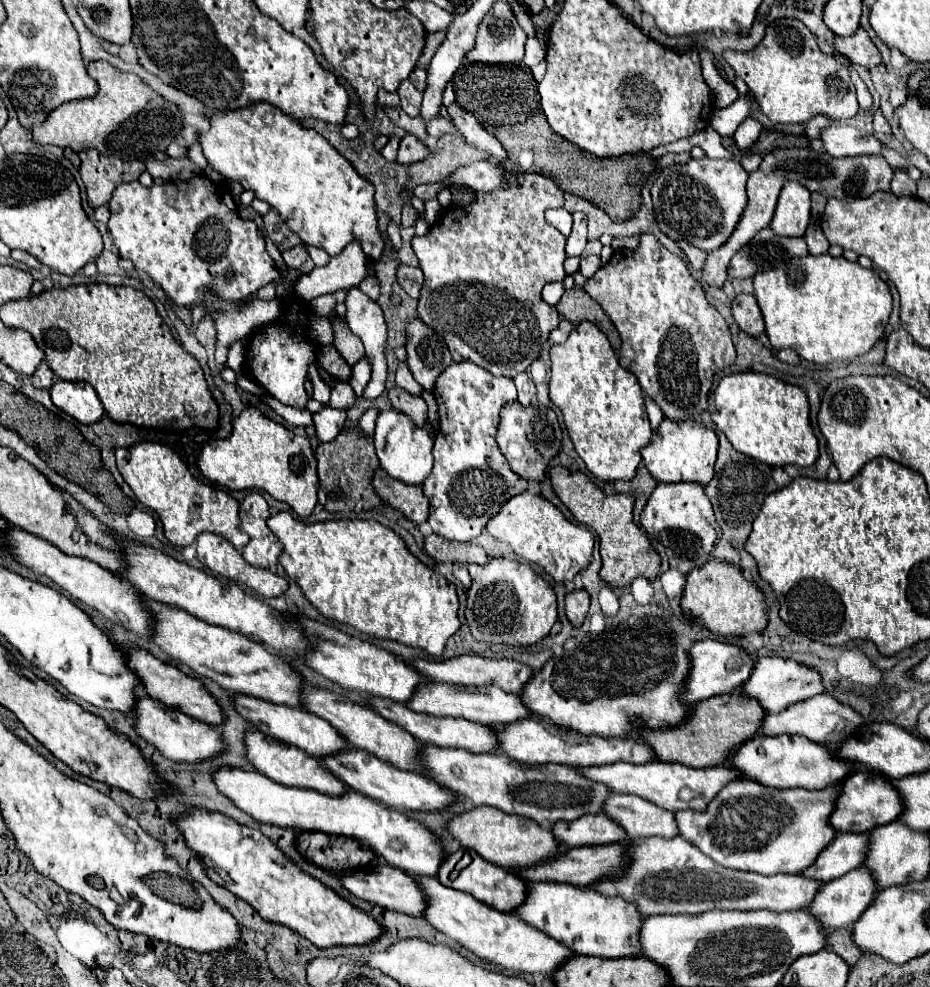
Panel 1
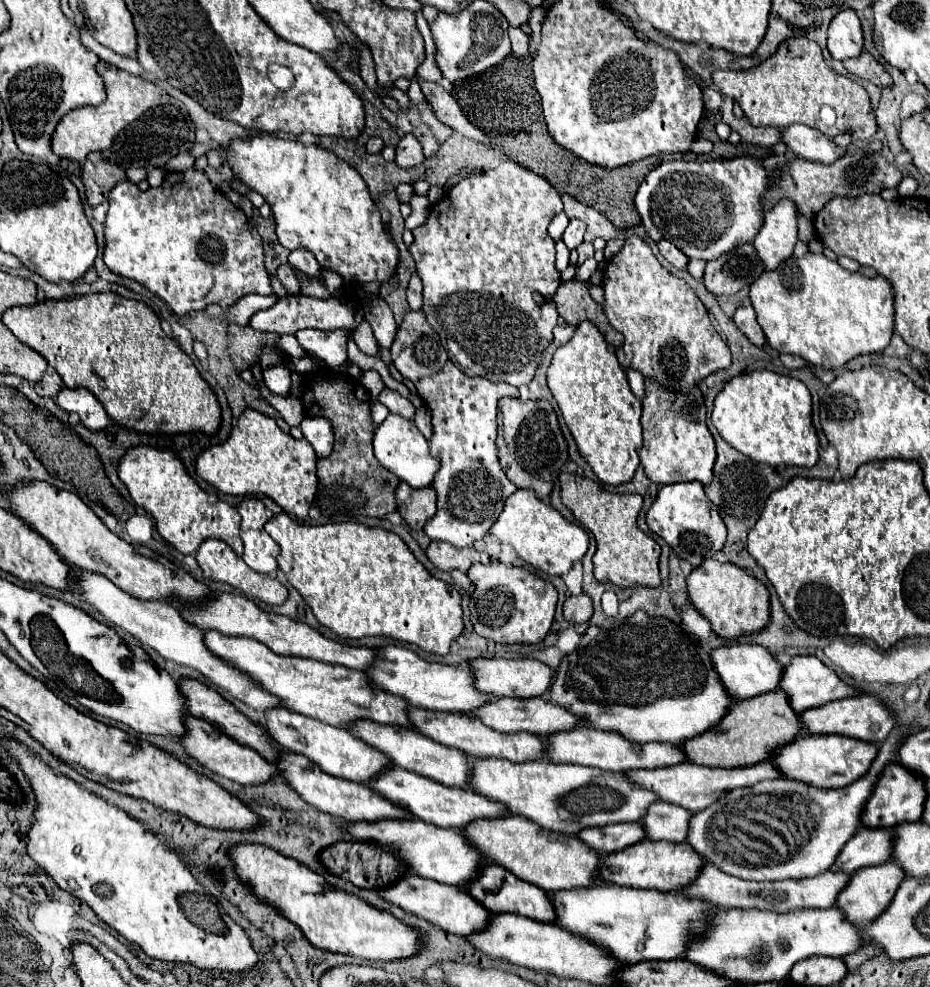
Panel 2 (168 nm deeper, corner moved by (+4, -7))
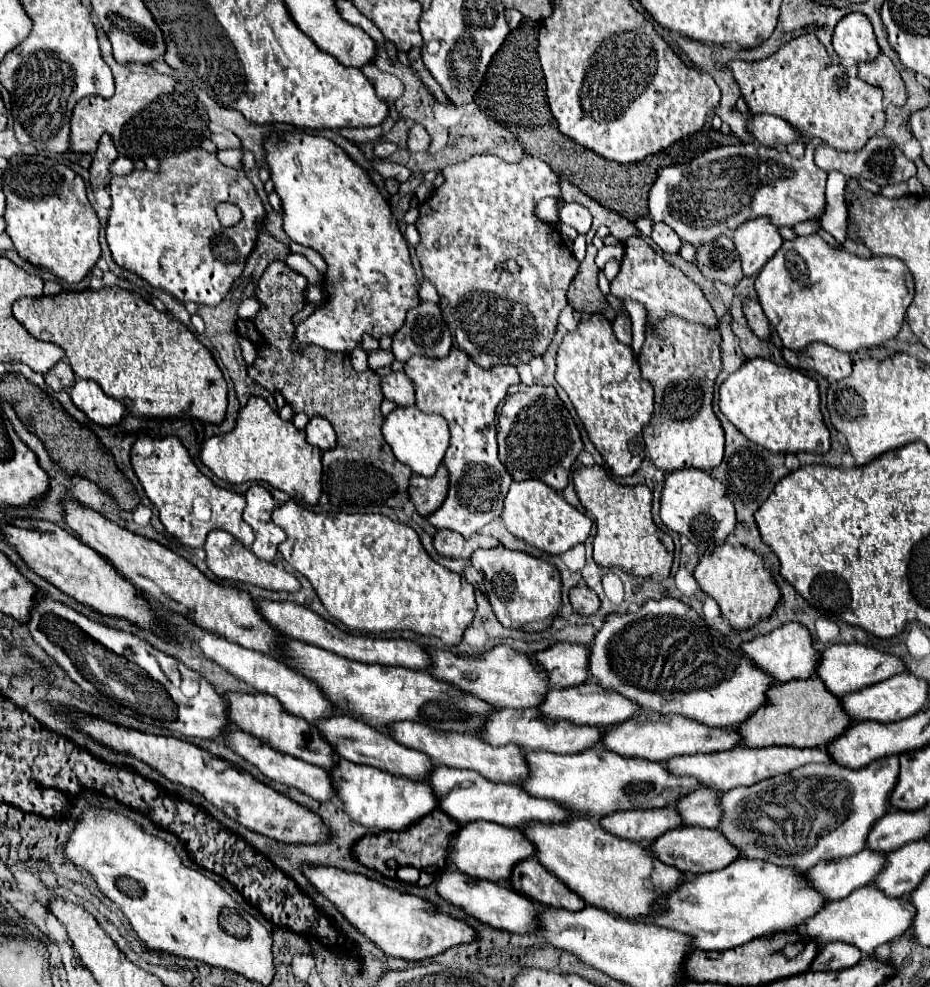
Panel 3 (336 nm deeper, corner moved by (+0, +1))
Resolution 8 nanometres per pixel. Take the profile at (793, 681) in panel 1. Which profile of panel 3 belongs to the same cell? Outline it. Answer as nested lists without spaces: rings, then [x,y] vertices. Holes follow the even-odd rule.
[[[833,643],[821,653],[817,677],[821,677],[823,683],[827,685],[827,689],[831,689],[837,697],[845,697],[853,691],[881,683],[903,671],[905,671],[905,663],[891,653],[881,653],[863,643]]]

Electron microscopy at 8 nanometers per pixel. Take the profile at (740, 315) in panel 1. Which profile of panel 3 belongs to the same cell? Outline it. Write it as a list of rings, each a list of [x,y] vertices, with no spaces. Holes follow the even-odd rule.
[[[745,299],[743,301],[743,313],[745,313],[747,323],[753,329],[753,333],[759,339],[769,339],[769,335],[771,335],[771,331],[769,331],[769,319],[765,317],[765,313],[761,309],[761,303],[757,299]]]

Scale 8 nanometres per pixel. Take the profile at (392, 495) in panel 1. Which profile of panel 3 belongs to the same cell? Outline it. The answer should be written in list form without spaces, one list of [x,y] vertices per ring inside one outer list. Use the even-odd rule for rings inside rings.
[[[441,465],[433,477],[413,475],[409,485],[411,503],[415,505],[421,517],[427,517],[441,507],[441,503],[447,497],[447,489],[449,489],[449,473],[445,465]]]

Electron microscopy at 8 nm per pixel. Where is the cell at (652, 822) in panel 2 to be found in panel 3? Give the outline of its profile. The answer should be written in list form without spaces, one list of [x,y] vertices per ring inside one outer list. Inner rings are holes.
[[[699,789],[687,797],[683,797],[677,805],[681,815],[685,815],[685,825],[699,827],[719,827],[723,811],[721,811],[721,793],[715,789]]]

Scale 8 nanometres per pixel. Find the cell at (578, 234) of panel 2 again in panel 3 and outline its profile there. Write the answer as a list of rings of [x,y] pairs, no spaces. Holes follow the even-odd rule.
[[[565,203],[563,209],[559,211],[559,219],[561,219],[561,223],[571,225],[573,229],[577,229],[577,233],[583,233],[583,235],[591,227],[589,211],[583,205],[579,205],[579,203]]]

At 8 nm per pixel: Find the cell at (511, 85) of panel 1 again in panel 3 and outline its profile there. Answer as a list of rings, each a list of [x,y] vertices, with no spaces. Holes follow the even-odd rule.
[[[523,19],[519,23],[519,27],[507,35],[505,43],[495,53],[495,57],[487,69],[485,83],[483,83],[481,109],[485,109],[485,113],[493,115],[499,123],[503,123],[517,137],[517,141],[525,147],[525,151],[529,155],[539,157],[545,163],[549,163],[549,167],[553,167],[553,171],[561,179],[573,183],[585,195],[593,197],[609,211],[615,211],[629,221],[649,215],[647,197],[649,197],[649,189],[657,177],[657,171],[663,167],[669,167],[669,165],[689,163],[695,155],[713,147],[711,131],[707,129],[707,131],[689,135],[689,137],[673,143],[665,151],[659,151],[657,155],[651,155],[651,157],[647,157],[639,163],[631,163],[631,165],[621,165],[617,161],[609,161],[609,159],[585,149],[583,145],[575,143],[573,139],[569,139],[567,135],[563,135],[557,129],[557,121],[547,105],[545,77],[541,73],[541,65],[539,65],[539,57],[537,57],[539,27],[541,25],[537,21]]]

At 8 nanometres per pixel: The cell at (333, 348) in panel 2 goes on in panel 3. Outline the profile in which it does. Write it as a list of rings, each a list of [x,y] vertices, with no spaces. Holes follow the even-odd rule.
[[[307,133],[289,135],[289,143],[281,143],[279,137],[269,139],[269,143],[265,143],[265,153],[269,155],[267,165],[275,183],[275,191],[283,203],[285,233],[295,243],[319,251],[327,263],[327,271],[323,275],[327,309],[315,311],[311,317],[303,319],[295,327],[291,349],[299,351],[307,345],[319,345],[327,351],[351,353],[361,343],[361,337],[365,333],[375,339],[381,339],[383,335],[393,335],[405,321],[405,313],[417,307],[419,283],[411,265],[407,241],[401,235],[397,221],[393,221],[389,203],[383,199],[367,171],[361,169],[355,161],[351,161],[339,145],[331,143],[325,137],[315,137]]]

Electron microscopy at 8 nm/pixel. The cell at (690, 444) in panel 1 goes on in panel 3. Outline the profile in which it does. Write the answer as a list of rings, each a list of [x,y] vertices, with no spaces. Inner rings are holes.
[[[667,315],[647,329],[639,365],[643,379],[655,387],[655,409],[649,425],[643,429],[643,439],[657,469],[667,473],[681,467],[709,471],[723,459],[725,433],[711,407],[715,379],[721,373],[719,343],[719,329],[703,327],[677,315]]]

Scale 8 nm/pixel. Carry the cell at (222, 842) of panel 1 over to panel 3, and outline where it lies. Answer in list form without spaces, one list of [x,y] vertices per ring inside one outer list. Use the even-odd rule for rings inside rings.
[[[305,867],[309,881],[325,895],[363,935],[375,941],[385,955],[401,957],[407,961],[431,959],[455,945],[467,945],[477,941],[477,931],[447,913],[439,913],[433,903],[423,897],[401,893],[361,873],[347,873],[335,867]]]

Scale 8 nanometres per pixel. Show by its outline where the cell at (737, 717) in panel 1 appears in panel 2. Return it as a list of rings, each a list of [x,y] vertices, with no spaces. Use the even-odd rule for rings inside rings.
[[[781,691],[763,693],[751,699],[735,701],[719,725],[707,729],[693,739],[683,741],[681,749],[689,763],[703,767],[737,769],[753,765],[769,759],[779,745],[793,741],[793,737],[797,735],[797,723],[793,723],[793,719],[797,719],[797,713],[789,711],[789,703],[785,695],[781,695]]]

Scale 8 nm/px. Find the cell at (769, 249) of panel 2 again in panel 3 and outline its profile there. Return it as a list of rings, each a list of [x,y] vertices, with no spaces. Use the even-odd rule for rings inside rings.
[[[761,217],[749,219],[741,227],[737,227],[733,241],[735,241],[735,251],[741,257],[741,267],[745,277],[757,275],[783,243],[777,227],[773,227],[769,219]]]

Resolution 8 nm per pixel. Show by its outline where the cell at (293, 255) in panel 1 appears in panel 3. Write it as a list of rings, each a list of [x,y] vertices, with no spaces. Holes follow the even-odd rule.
[[[283,261],[269,263],[255,287],[261,311],[253,317],[253,323],[263,343],[257,347],[257,359],[247,367],[247,373],[267,391],[281,393],[295,413],[321,415],[333,425],[337,447],[323,453],[323,491],[335,507],[343,513],[369,513],[377,505],[403,509],[409,501],[411,469],[395,459],[381,433],[385,419],[379,409],[383,401],[381,377],[371,369],[357,373],[351,367],[349,353],[333,353],[321,347],[305,347],[301,355],[289,351],[289,339],[295,331],[293,315],[305,305],[307,285],[307,279],[291,271]]]

